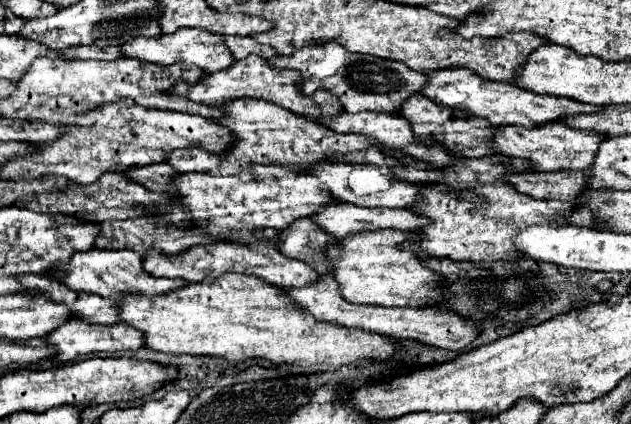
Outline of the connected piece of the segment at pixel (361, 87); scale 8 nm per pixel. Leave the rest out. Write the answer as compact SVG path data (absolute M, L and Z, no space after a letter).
M336 42L320 44L320 46L306 46L304 50L298 50L292 56L276 56L270 60L276 68L292 68L298 70L304 78L304 84L300 86L304 94L312 94L318 88L330 90L336 94L344 106L346 112L396 112L400 106L414 94L418 94L426 84L428 76L410 70L402 62L396 60L382 60L376 56L362 56L352 54L346 48L342 48Z

